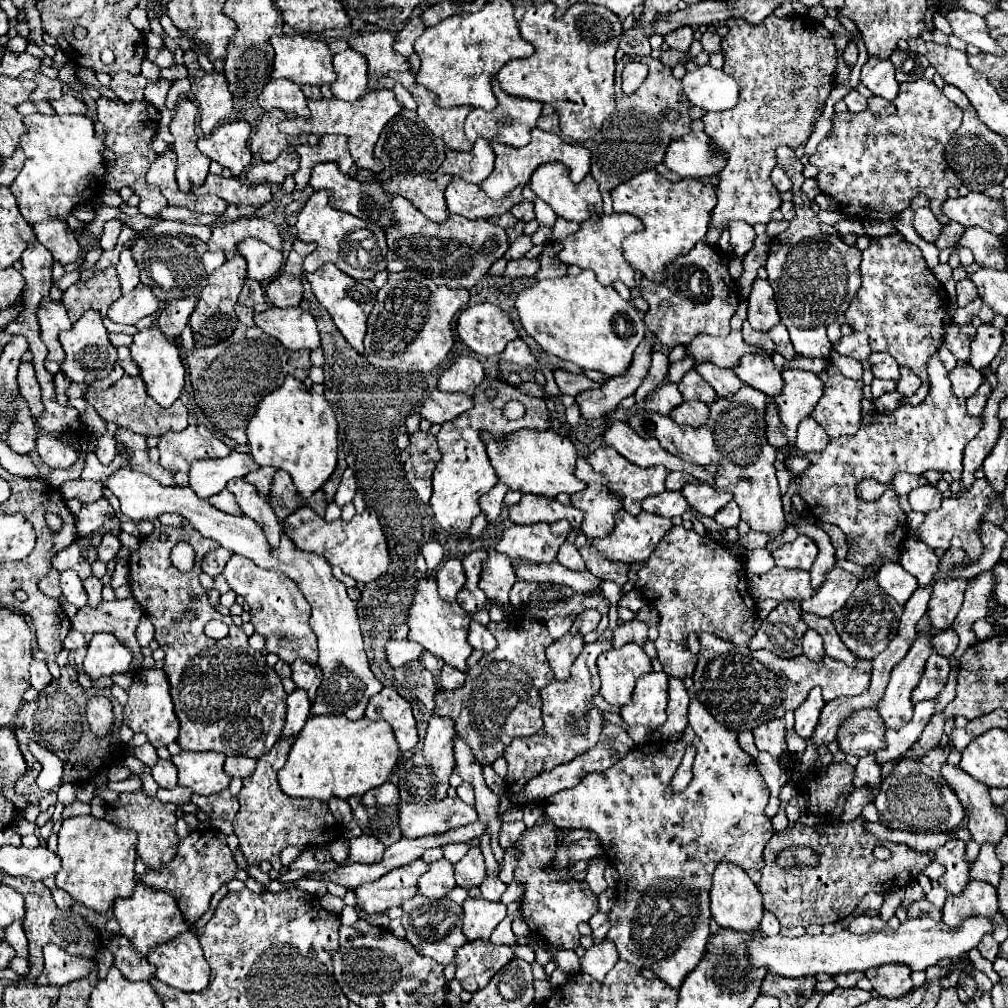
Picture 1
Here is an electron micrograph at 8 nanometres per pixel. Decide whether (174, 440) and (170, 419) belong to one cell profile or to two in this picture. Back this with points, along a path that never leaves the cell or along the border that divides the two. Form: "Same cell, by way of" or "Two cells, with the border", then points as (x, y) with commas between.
Two cells, with the border (159, 436), (164, 435), (169, 431), (182, 431), (183, 429), (185, 429), (185, 427), (188, 427), (188, 425)

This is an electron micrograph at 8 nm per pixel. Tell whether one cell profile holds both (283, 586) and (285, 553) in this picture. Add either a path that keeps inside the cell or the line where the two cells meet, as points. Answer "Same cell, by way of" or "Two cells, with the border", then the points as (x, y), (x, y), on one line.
Two cells, with the border (234, 554), (243, 555), (243, 557), (251, 559), (261, 569), (281, 571), (289, 579), (292, 579), (311, 606), (309, 627), (311, 627), (313, 632)

